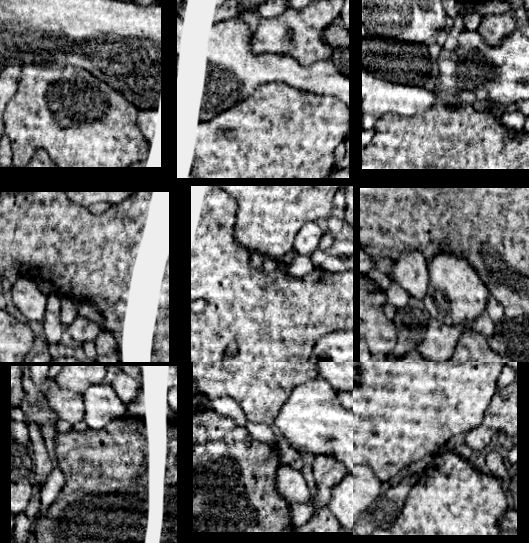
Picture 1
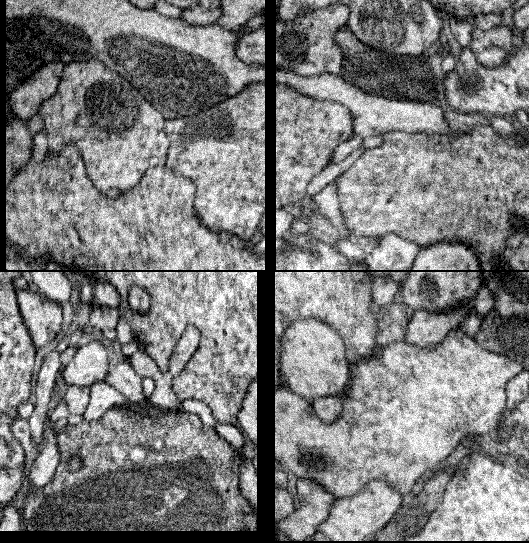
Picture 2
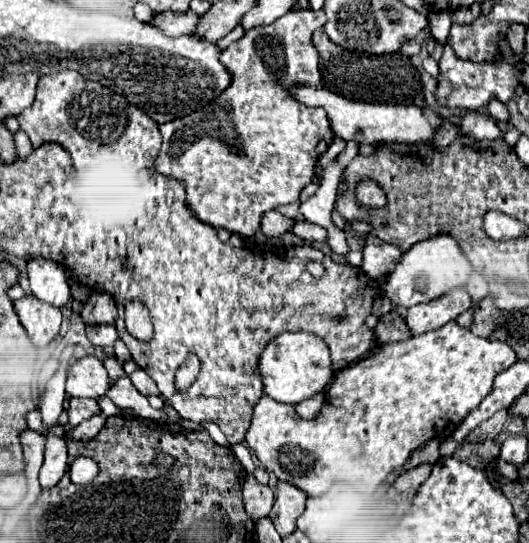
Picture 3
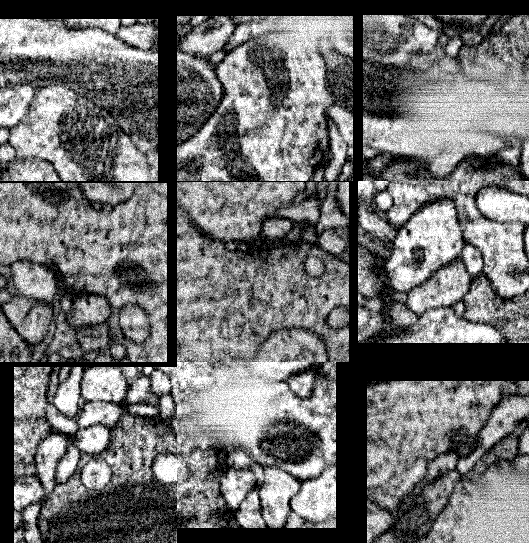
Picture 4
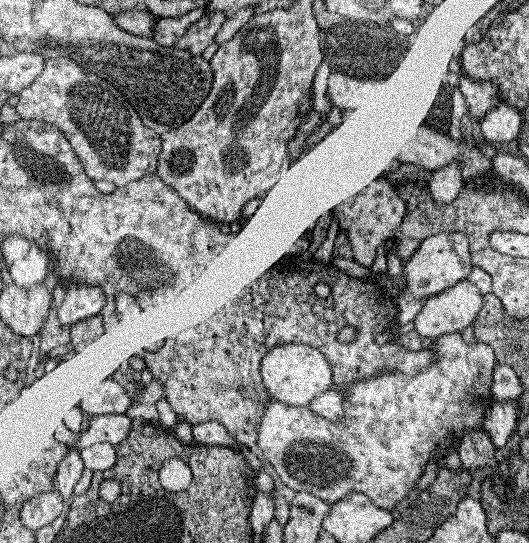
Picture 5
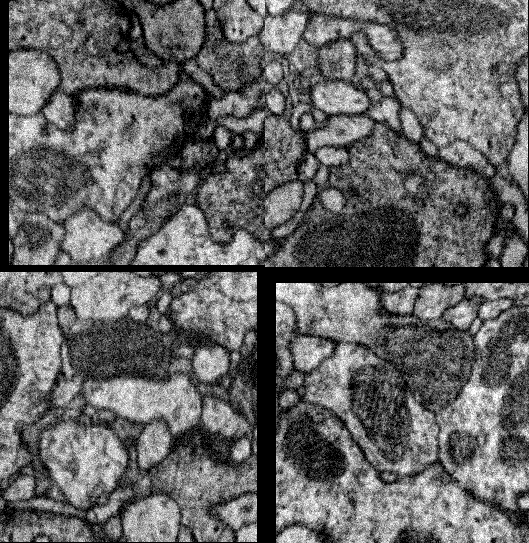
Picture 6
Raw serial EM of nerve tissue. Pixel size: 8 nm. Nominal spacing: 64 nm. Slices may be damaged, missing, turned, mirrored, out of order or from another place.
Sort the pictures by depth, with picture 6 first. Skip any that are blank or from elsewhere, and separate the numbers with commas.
6, 5, 4, 3, 2, 1

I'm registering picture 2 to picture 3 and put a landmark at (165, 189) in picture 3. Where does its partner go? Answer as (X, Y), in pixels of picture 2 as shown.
(168, 193)

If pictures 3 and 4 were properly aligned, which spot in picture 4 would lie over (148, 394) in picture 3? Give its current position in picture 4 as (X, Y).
(163, 392)

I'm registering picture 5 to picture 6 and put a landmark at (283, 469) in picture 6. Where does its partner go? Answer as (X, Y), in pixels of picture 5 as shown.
(3, 169)

